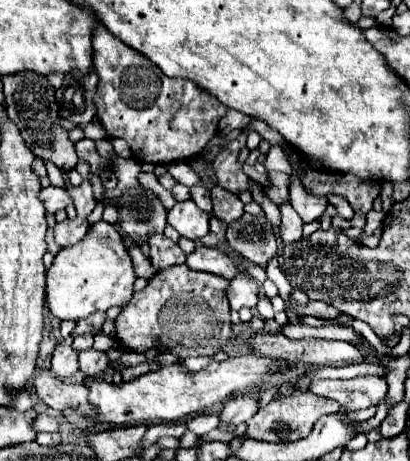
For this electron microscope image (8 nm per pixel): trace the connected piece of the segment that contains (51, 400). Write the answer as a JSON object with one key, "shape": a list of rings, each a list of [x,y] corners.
{"shape":[[[44,370],[42,374],[38,374],[34,378],[34,386],[36,386],[36,394],[38,398],[62,412],[62,410],[82,410],[82,414],[86,414],[86,418],[90,418],[90,414],[94,414],[94,410],[90,410],[88,404],[88,388],[84,384],[66,384],[60,378],[54,378],[48,370]]]}

